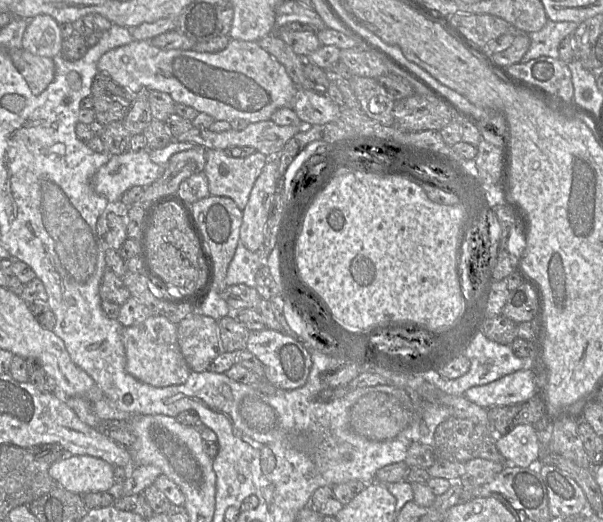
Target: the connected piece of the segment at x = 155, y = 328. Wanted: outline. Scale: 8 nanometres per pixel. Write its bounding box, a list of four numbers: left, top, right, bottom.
[123,316,192,387]

